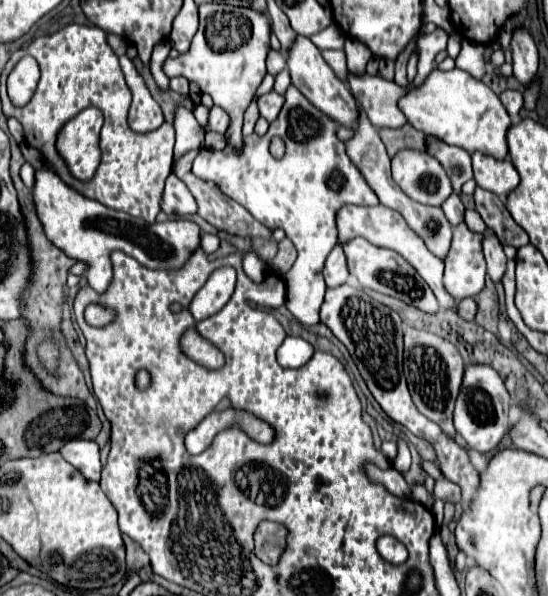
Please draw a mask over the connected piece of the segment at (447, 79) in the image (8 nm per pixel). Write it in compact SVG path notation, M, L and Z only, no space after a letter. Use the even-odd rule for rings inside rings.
M434 69L420 89L414 89L400 99L400 109L414 129L432 135L448 145L462 147L470 155L474 151L480 151L492 155L494 159L508 157L506 133L512 127L510 115L498 95L466 71Z

